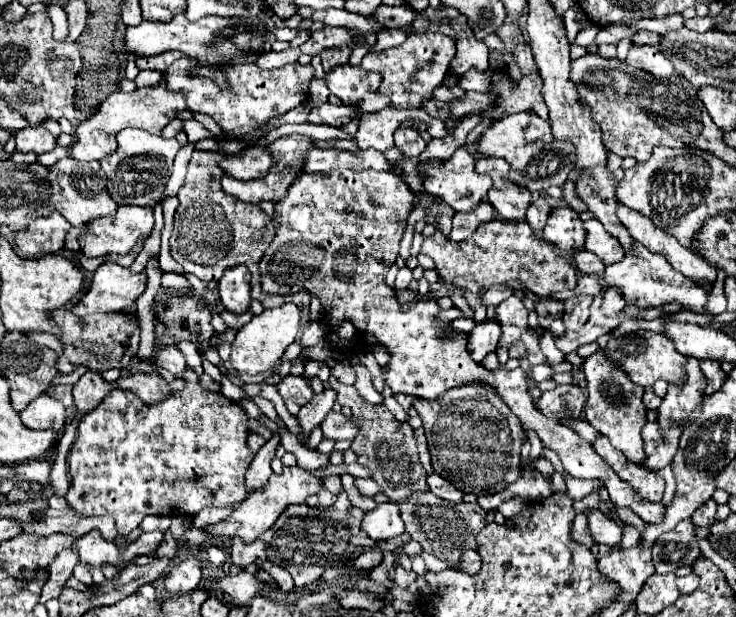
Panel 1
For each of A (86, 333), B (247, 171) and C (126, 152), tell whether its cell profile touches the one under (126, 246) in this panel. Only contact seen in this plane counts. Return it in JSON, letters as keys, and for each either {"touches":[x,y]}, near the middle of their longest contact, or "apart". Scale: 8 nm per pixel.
{"A":"apart","B":"apart","C":{"touches":[135,205]}}

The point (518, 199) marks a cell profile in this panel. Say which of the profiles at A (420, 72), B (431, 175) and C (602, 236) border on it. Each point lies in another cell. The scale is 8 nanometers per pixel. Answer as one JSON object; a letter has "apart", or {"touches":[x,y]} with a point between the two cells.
{"A":"apart","B":{"touches":[488,178]},"C":"apart"}

